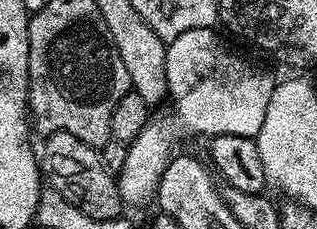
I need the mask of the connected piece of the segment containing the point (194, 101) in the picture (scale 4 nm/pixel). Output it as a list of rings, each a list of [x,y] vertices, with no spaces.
[[[214,27],[188,29],[166,43],[166,89],[169,98],[174,98],[174,115],[179,125],[194,135],[236,133],[254,139],[264,125],[276,79],[234,55],[216,32]]]

